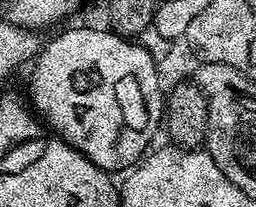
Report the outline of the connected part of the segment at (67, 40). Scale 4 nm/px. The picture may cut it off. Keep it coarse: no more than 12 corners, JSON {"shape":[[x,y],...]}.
{"shape":[[76,26],[27,97],[98,168],[149,153],[166,96],[146,48]]}

